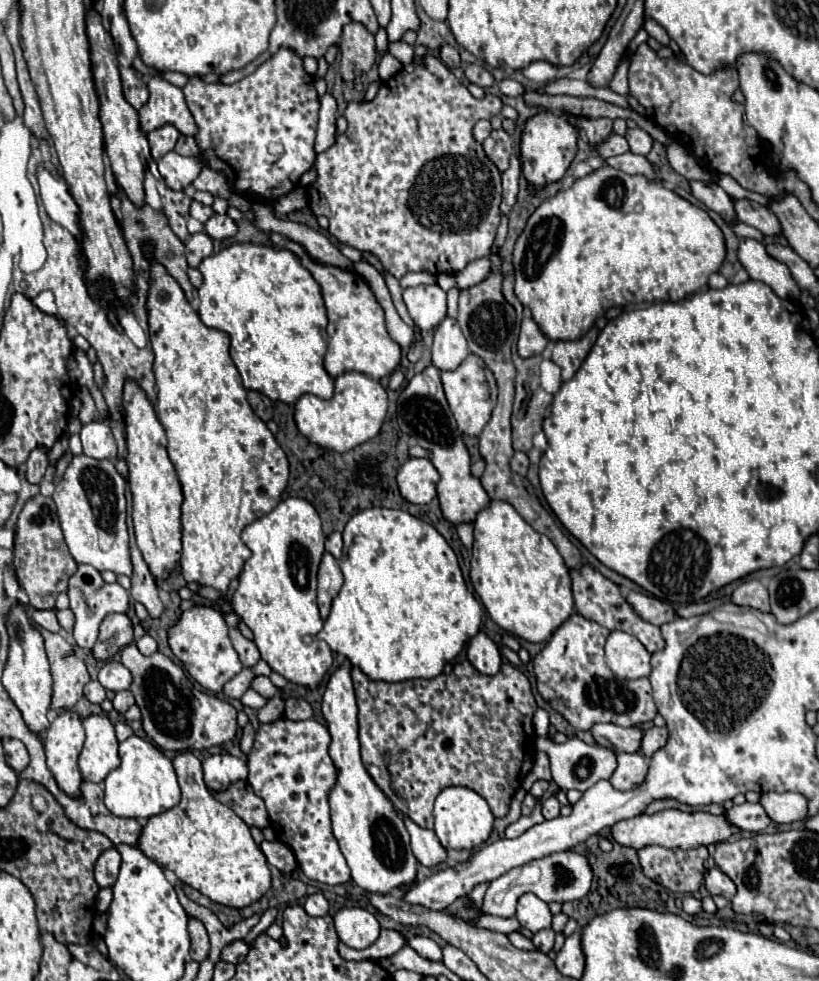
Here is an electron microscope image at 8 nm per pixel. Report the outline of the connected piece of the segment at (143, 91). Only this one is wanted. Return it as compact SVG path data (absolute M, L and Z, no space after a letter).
M120 68L122 76L122 86L124 86L124 96L126 100L140 110L148 102L148 86L142 80L142 76L134 68Z

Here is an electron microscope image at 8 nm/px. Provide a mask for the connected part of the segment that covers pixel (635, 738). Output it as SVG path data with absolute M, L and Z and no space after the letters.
M596 724L592 728L592 736L604 748L612 748L614 752L640 752L644 730L638 726L622 728L616 724Z

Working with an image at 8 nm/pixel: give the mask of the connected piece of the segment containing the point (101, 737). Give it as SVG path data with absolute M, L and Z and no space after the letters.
M88 716L84 720L86 742L78 756L80 774L84 780L102 782L114 768L120 766L118 740L112 722L102 716Z

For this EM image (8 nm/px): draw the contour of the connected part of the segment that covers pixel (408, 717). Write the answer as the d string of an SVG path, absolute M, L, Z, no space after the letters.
M468 660L456 664L450 674L440 674L430 680L406 680L406 682L374 682L360 668L352 668L352 680L358 698L358 738L362 744L362 756L366 744L384 748L388 772L398 774L400 764L406 766L406 790L396 792L408 806L404 810L418 826L432 828L432 804L436 796L448 786L466 786L478 792L490 806L496 818L504 818L510 808L510 798L520 788L522 780L534 764L534 724L532 716L536 700L532 696L532 687L526 676L514 668L510 662L500 666L500 672L494 676L480 674Z

